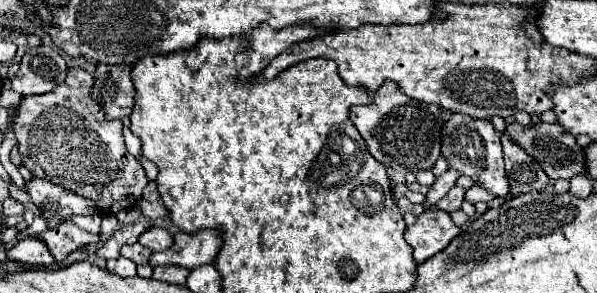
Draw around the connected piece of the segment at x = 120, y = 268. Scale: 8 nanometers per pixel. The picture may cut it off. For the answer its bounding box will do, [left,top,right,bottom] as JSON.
[107,257,137,277]

